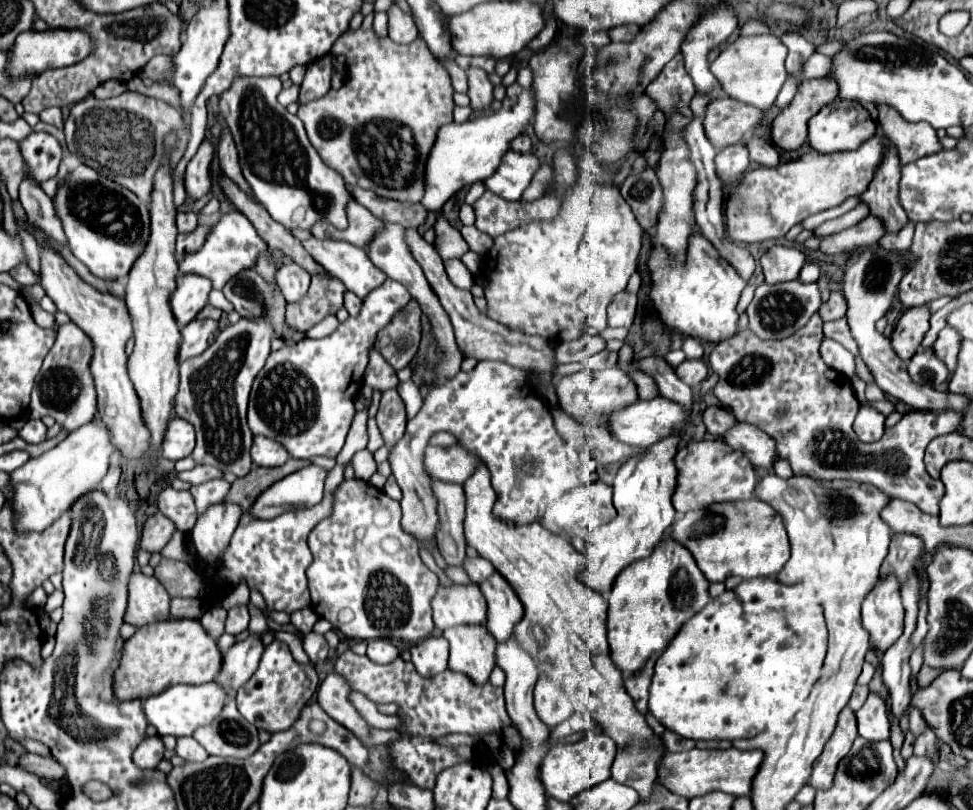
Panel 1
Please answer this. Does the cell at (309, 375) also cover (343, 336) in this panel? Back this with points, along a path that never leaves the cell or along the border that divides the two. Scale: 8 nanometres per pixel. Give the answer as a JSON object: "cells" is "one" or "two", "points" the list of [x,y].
{"cells":"one","points":[[328,356]]}

